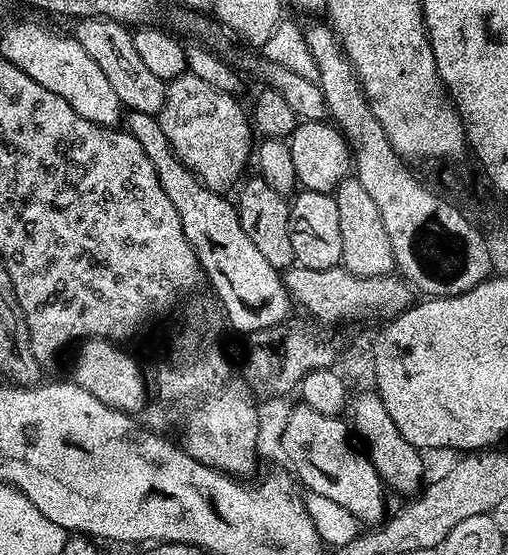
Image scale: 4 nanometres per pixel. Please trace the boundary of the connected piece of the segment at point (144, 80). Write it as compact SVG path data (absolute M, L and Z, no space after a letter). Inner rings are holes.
M78 19L76 20L75 37L87 53L91 53L91 58L99 69L103 69L107 76L107 82L111 89L115 89L115 94L119 96L122 108L129 111L138 111L148 115L157 115L162 105L165 104L166 80L155 77L147 65L139 58L139 53L135 53L133 44L133 31L123 23L116 23L110 19Z

